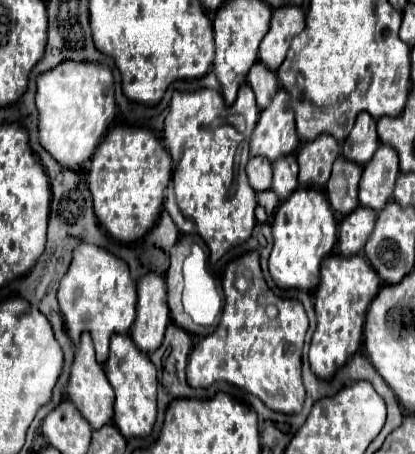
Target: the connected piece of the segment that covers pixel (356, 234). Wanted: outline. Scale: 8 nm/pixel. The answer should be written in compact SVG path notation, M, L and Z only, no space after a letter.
M358 207L354 213L346 215L338 227L338 249L342 255L358 255L362 253L362 247L374 229L376 213Z

